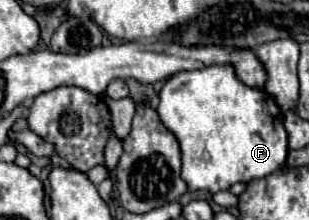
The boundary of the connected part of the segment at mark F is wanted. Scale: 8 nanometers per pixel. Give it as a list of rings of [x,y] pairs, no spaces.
[[[212,64],[200,70],[184,70],[166,80],[160,90],[158,114],[162,124],[178,138],[182,150],[182,180],[190,192],[206,190],[210,194],[228,190],[236,182],[264,178],[284,166],[288,158],[288,134],[284,118],[270,94],[260,88],[250,88],[238,80],[232,64]]]

